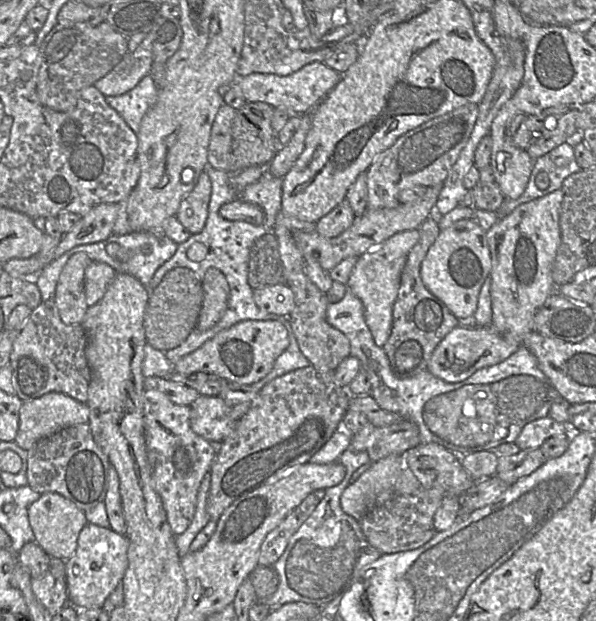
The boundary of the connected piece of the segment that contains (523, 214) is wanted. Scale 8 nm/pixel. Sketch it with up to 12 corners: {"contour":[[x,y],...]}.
{"contour":[[559,189],[486,232],[488,327],[456,326],[427,364],[458,383],[508,359],[555,291]]}

